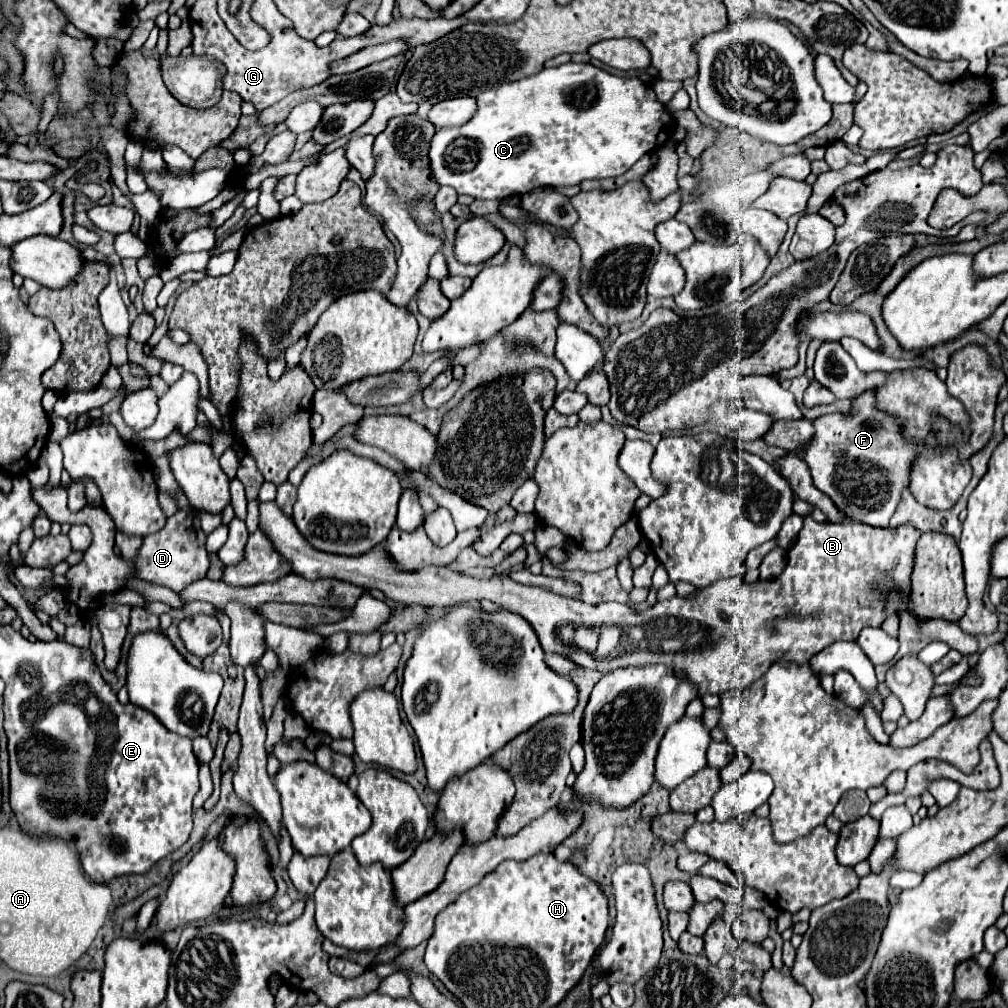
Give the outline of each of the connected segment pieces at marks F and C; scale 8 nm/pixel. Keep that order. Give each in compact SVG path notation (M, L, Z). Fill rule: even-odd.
M867 391L853 401L851 417L843 417L839 413L823 415L813 421L813 427L815 427L813 441L805 445L799 453L811 469L813 485L821 493L825 493L847 519L873 527L889 527L889 519L899 503L899 493L903 487L909 485L909 471L913 465L913 457L919 453L919 449L913 443L907 443L901 437L901 427L897 425L897 419L881 413L875 407L875 393Z
M565 63L565 65L559 65L559 67L553 67L553 69L541 69L539 73L535 75L529 75L529 77L521 77L517 81L507 81L507 83L501 83L499 87L493 87L493 89L487 89L483 91L479 97L477 97L477 113L465 123L465 125L459 125L459 127L441 127L441 129L435 129L435 135L433 135L433 141L429 143L429 169L431 169L431 177L433 181L437 181L439 185L449 185L453 187L459 195L471 195L475 199L505 199L505 197L511 197L511 195L525 195L533 189L539 189L539 187L567 187L567 185L579 185L581 181L585 179L607 179L607 177L619 177L623 175L627 169L631 169L631 165L635 165L645 153L653 153L655 149L659 149L661 145L665 145L675 133L675 121L671 117L671 113L665 113L665 105L661 105L653 93L653 89L649 85L645 85L643 81L639 81L637 77L617 77L617 75L611 75L607 73L605 69L601 67L595 67L591 63ZM457 137L467 137L467 139L473 139L477 143L477 155L479 155L479 161L475 163L475 167L469 171L469 173L453 173L447 163L445 163L445 149L457 139Z

